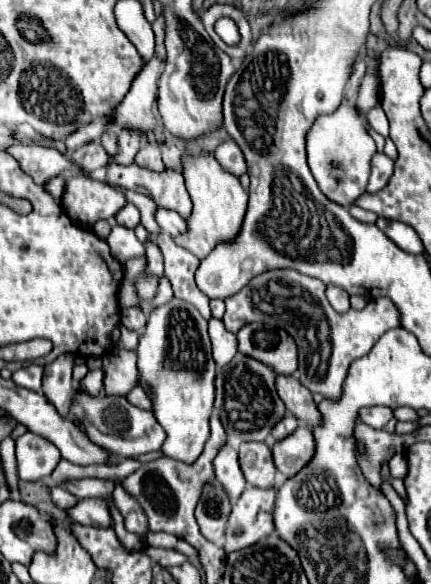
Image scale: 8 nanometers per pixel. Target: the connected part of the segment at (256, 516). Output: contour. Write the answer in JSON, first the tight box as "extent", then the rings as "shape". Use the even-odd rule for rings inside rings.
{"extent":[225,488,275,554],"shape":[[[245,488],[231,510],[229,524],[225,528],[225,554],[249,548],[249,544],[257,544],[257,540],[273,534],[273,504],[275,490]]]}

